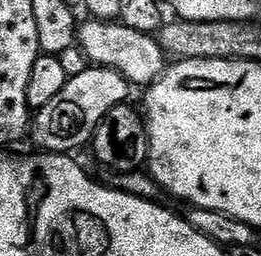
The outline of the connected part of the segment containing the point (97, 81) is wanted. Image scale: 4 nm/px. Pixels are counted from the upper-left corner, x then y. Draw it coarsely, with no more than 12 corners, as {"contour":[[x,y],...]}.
{"contour":[[116,70],[72,73],[61,96],[34,111],[40,151],[70,155],[128,101]]}

